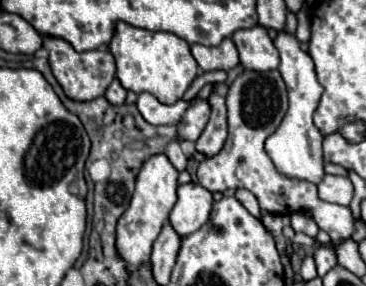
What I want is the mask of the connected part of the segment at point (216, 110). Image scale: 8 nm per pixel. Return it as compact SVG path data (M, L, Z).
M213 85L213 91L207 99L209 107L211 107L211 117L209 123L205 127L205 131L201 133L199 141L195 143L197 151L205 153L207 157L213 157L215 153L221 151L223 141L227 139L227 109L225 109L225 97L221 97L217 93L219 85Z

